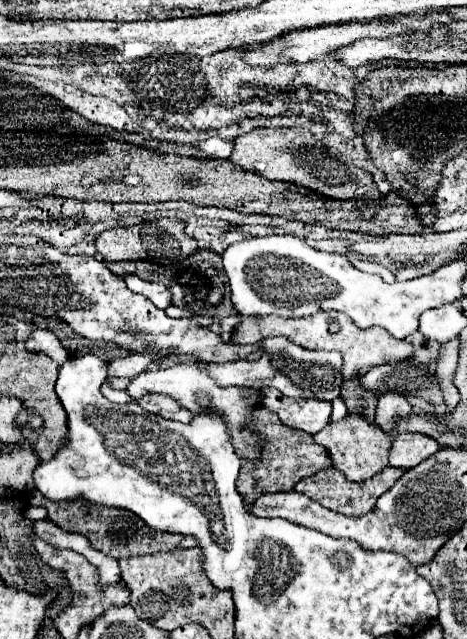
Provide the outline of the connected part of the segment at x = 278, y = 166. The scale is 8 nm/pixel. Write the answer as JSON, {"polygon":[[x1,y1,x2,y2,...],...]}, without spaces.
{"polygon":[[254,128,252,132,234,138,234,150,228,160,266,180,284,180,298,186,306,186,328,198,338,198,338,200,372,198,374,200,380,196,370,172,358,166,348,166,340,162,306,128,274,128,274,130]]}

